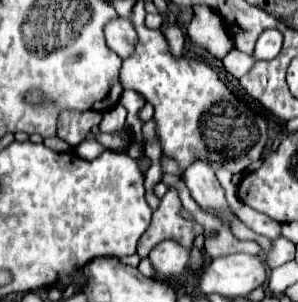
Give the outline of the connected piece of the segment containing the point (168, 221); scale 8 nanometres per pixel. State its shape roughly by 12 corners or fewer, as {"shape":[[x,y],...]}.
{"shape":[[172,185],[136,251],[146,257],[164,239],[192,247],[204,227],[180,215]]}

